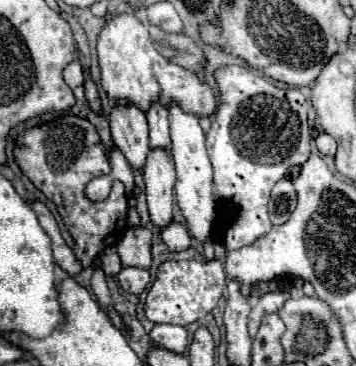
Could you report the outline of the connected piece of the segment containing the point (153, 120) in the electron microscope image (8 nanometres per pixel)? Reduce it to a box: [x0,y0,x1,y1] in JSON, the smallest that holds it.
[147,102,171,150]

